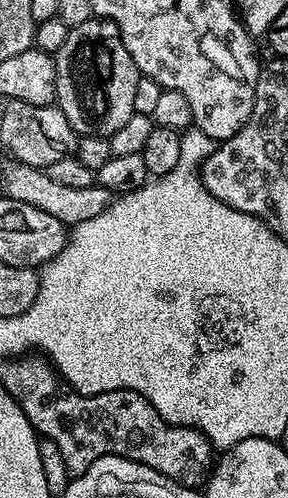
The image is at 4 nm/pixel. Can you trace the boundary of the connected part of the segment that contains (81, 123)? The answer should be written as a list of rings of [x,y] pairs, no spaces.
[[[91,17],[84,25],[70,28],[64,45],[54,56],[56,65],[56,106],[68,117],[75,136],[95,135],[109,139],[116,129],[135,115],[132,101],[140,78],[138,66],[118,38],[118,27],[109,21]]]

